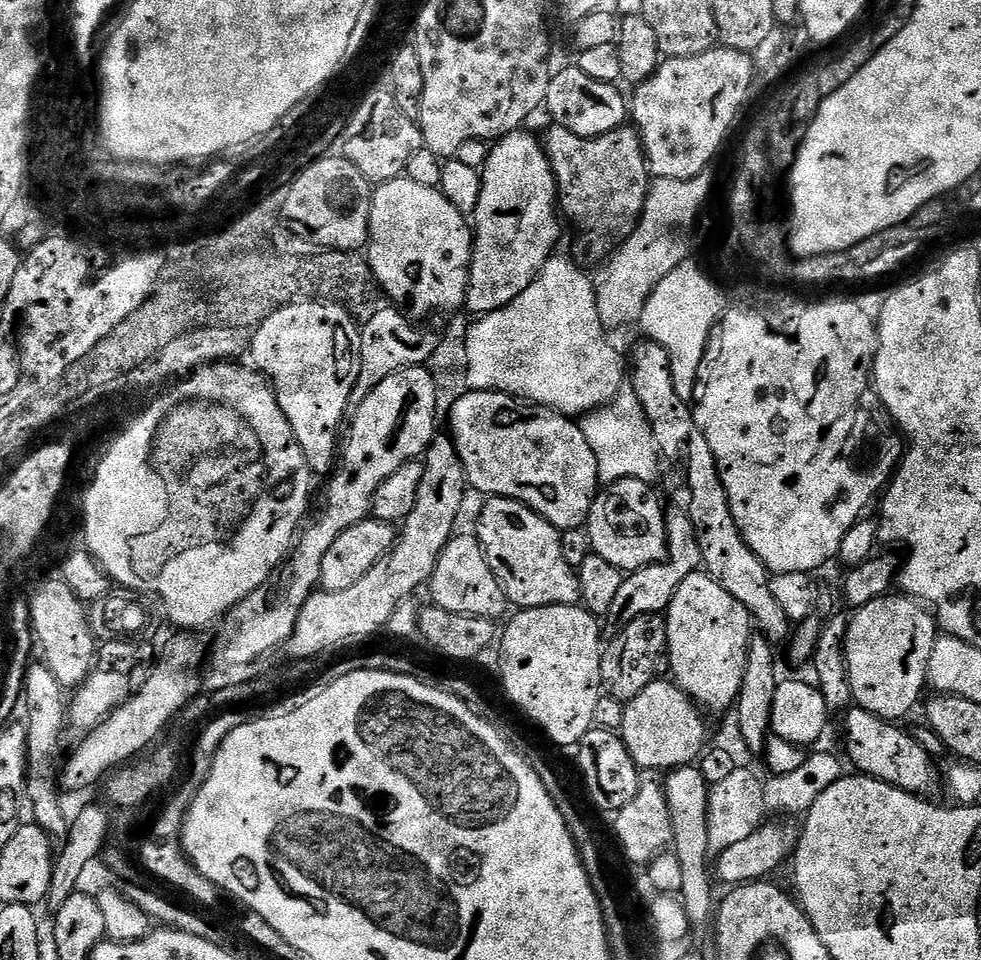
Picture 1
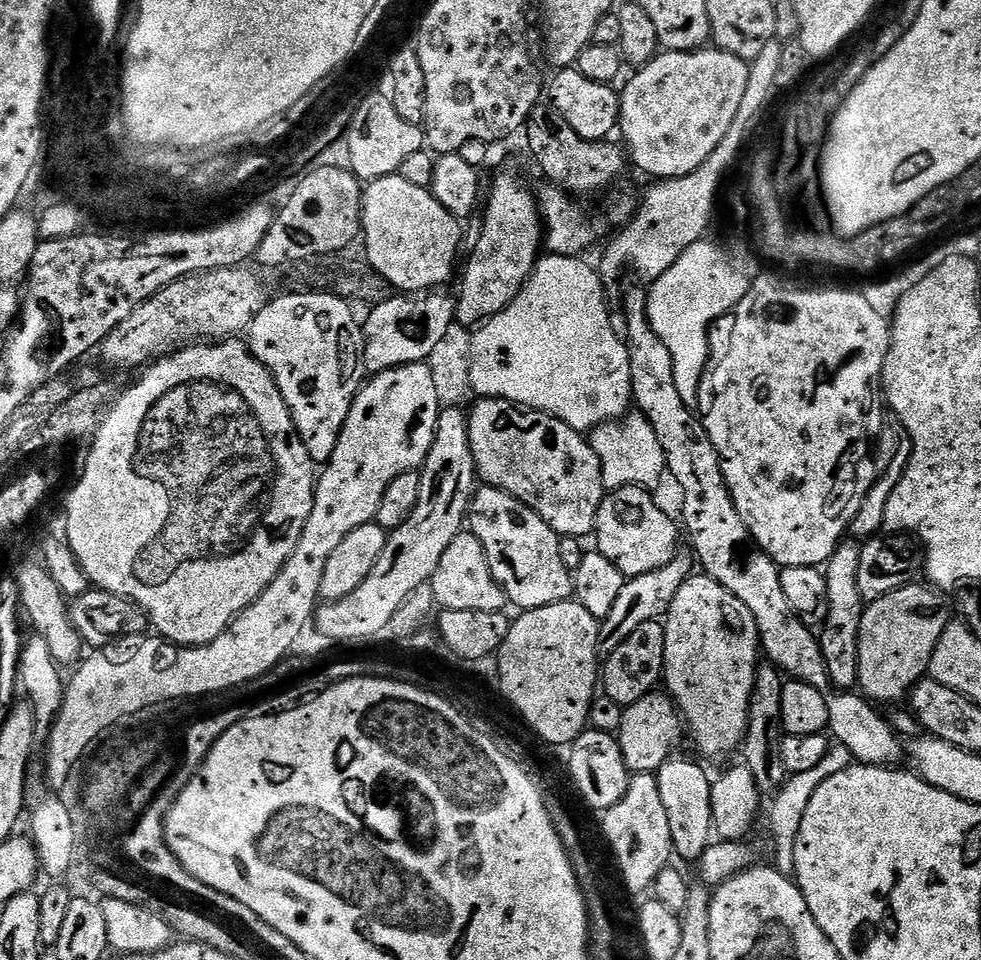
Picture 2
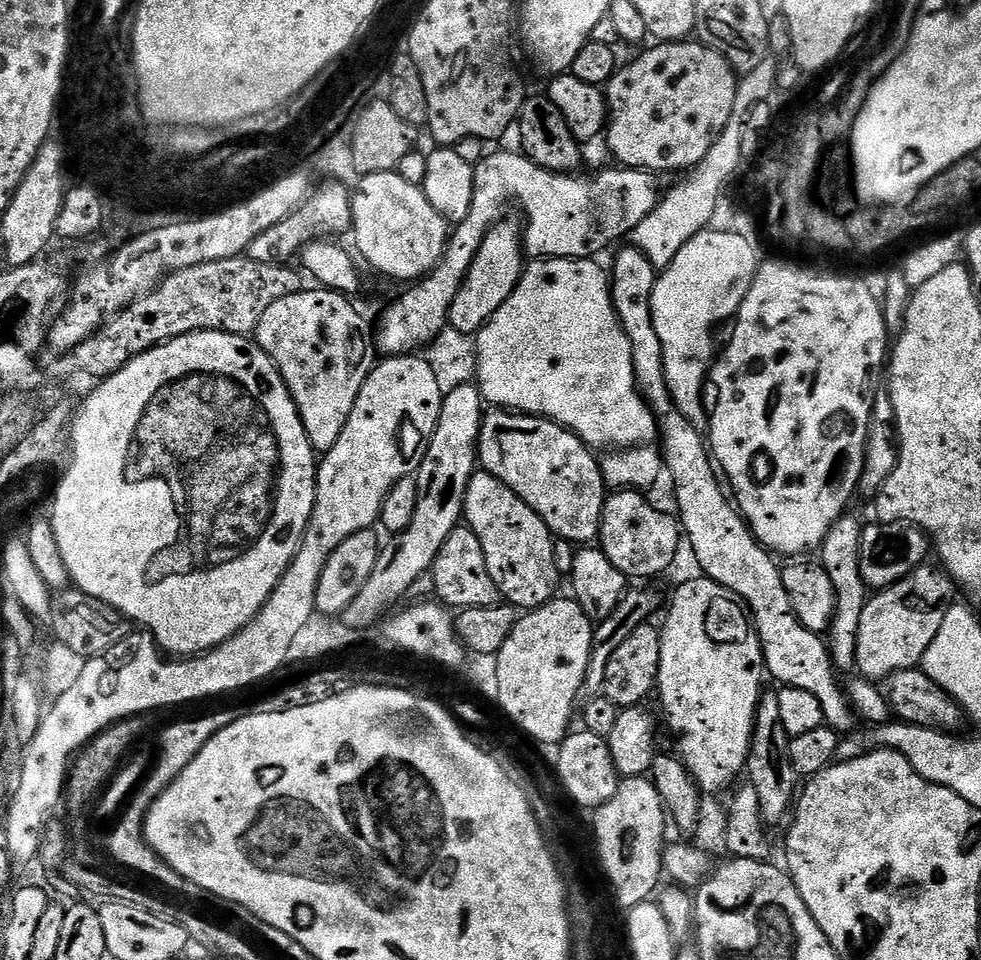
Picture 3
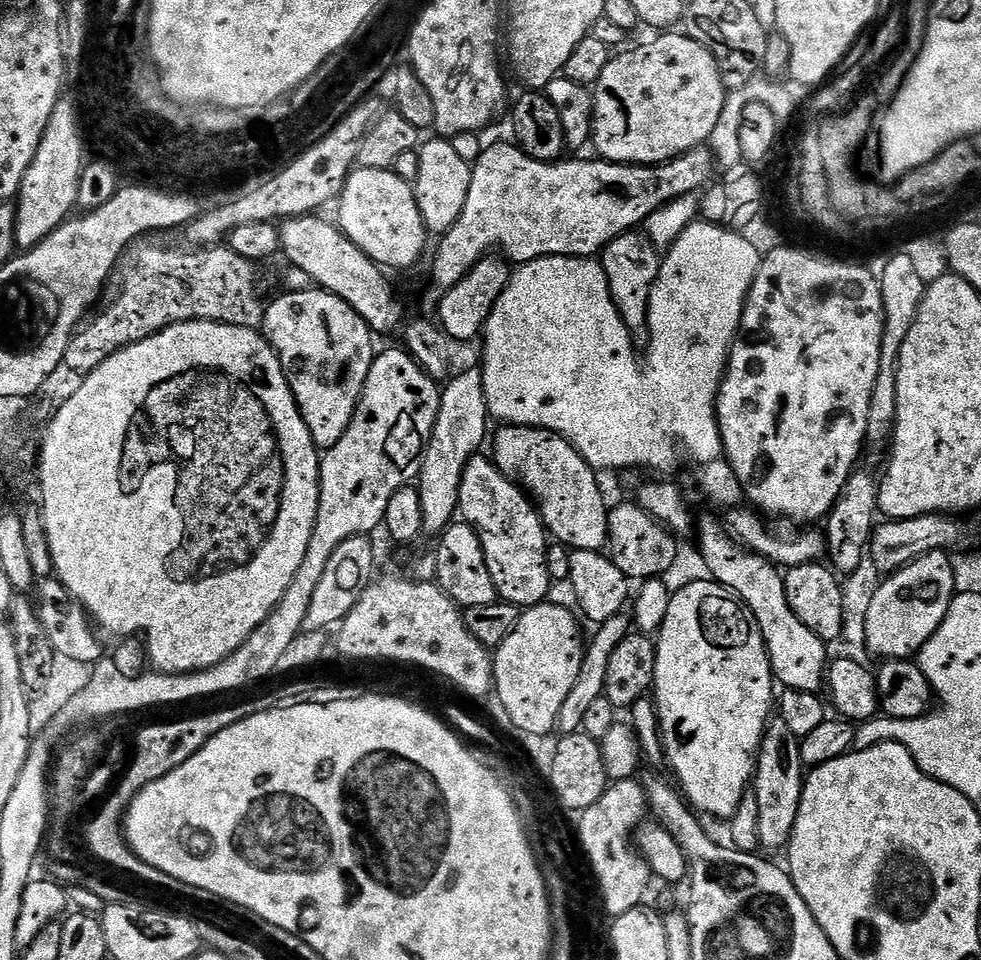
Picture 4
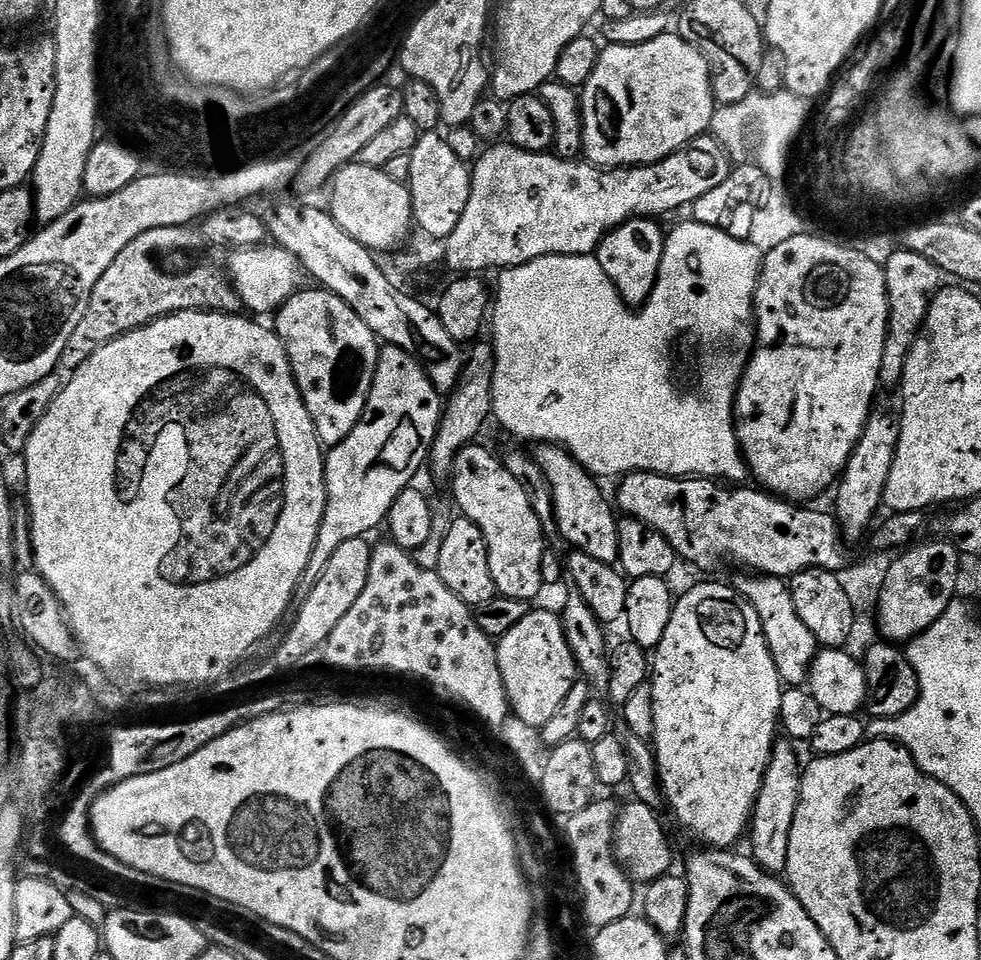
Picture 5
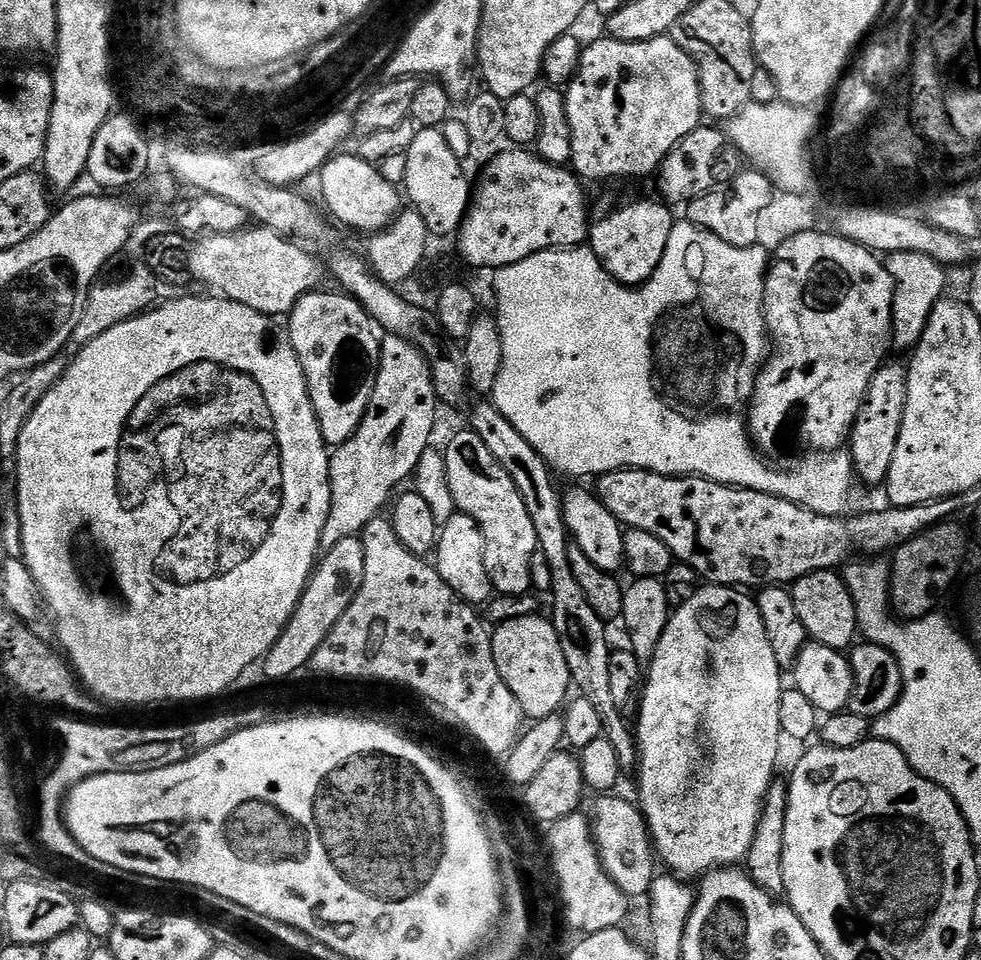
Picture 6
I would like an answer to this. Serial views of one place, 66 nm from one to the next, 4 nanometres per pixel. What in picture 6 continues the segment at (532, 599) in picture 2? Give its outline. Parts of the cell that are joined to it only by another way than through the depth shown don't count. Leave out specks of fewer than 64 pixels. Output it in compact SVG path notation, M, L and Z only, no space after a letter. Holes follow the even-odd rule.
M475 430L467 431L458 433L449 442L448 449L444 448L442 452L450 492L457 509L473 516L484 531L488 551L494 561L495 583L499 587L501 584L504 587L501 589L508 594L527 592L532 588L532 560L538 555L534 522L530 520L526 502L522 502L522 494L518 494L518 486L514 486L514 478L506 474L502 462L494 458Z

